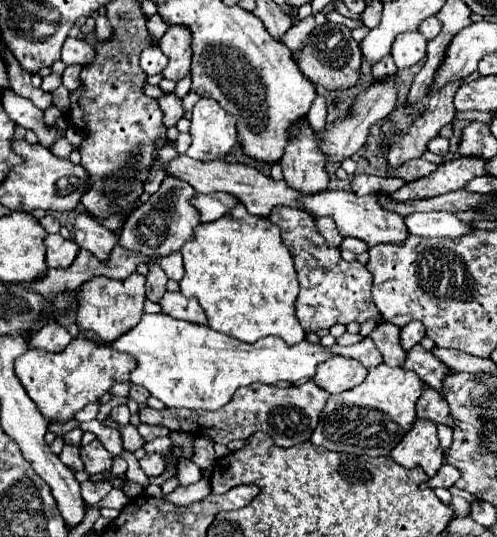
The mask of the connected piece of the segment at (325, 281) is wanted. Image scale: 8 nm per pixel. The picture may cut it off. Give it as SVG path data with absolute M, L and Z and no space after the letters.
M279 205L271 211L269 219L279 225L281 241L295 261L295 271L299 277L299 297L295 305L295 315L305 331L315 333L319 329L329 329L335 323L365 323L369 319L373 319L375 323L385 323L381 313L373 305L371 273L359 261L347 263L339 255L339 249L329 247L317 231L315 219L309 213Z

